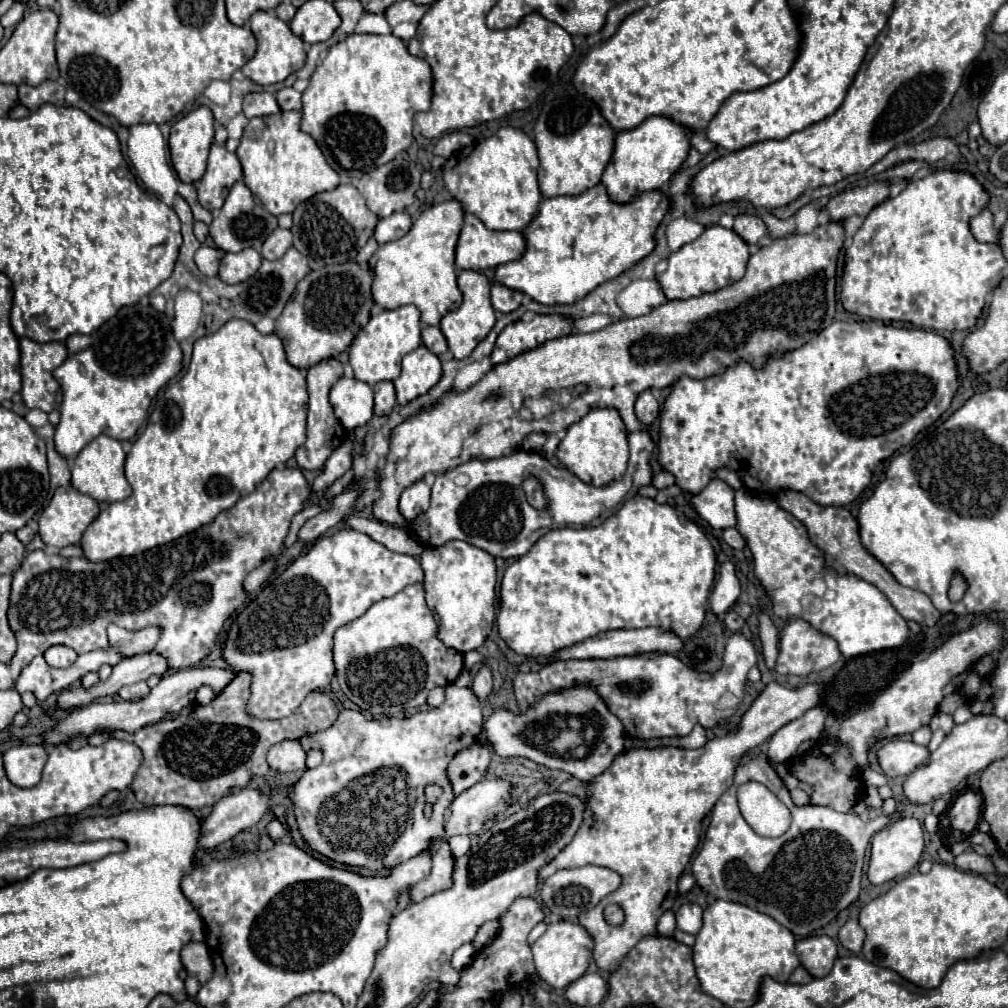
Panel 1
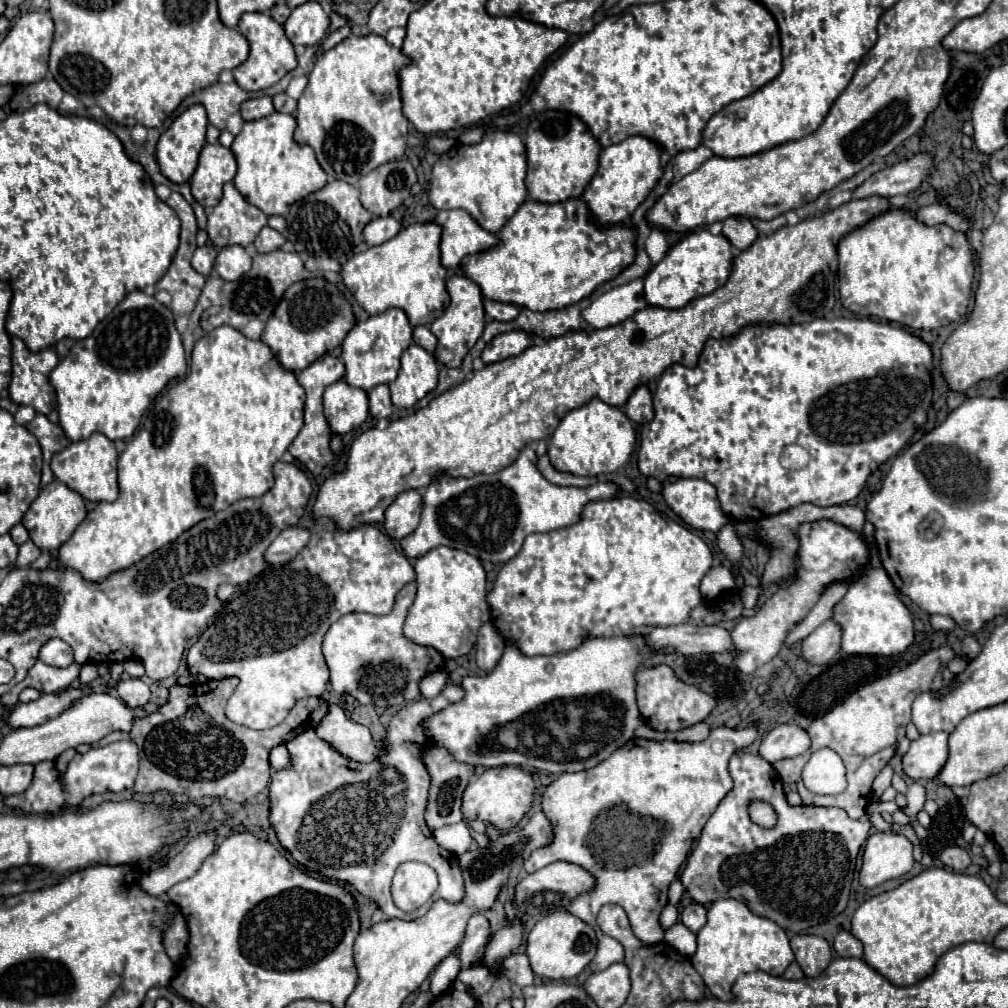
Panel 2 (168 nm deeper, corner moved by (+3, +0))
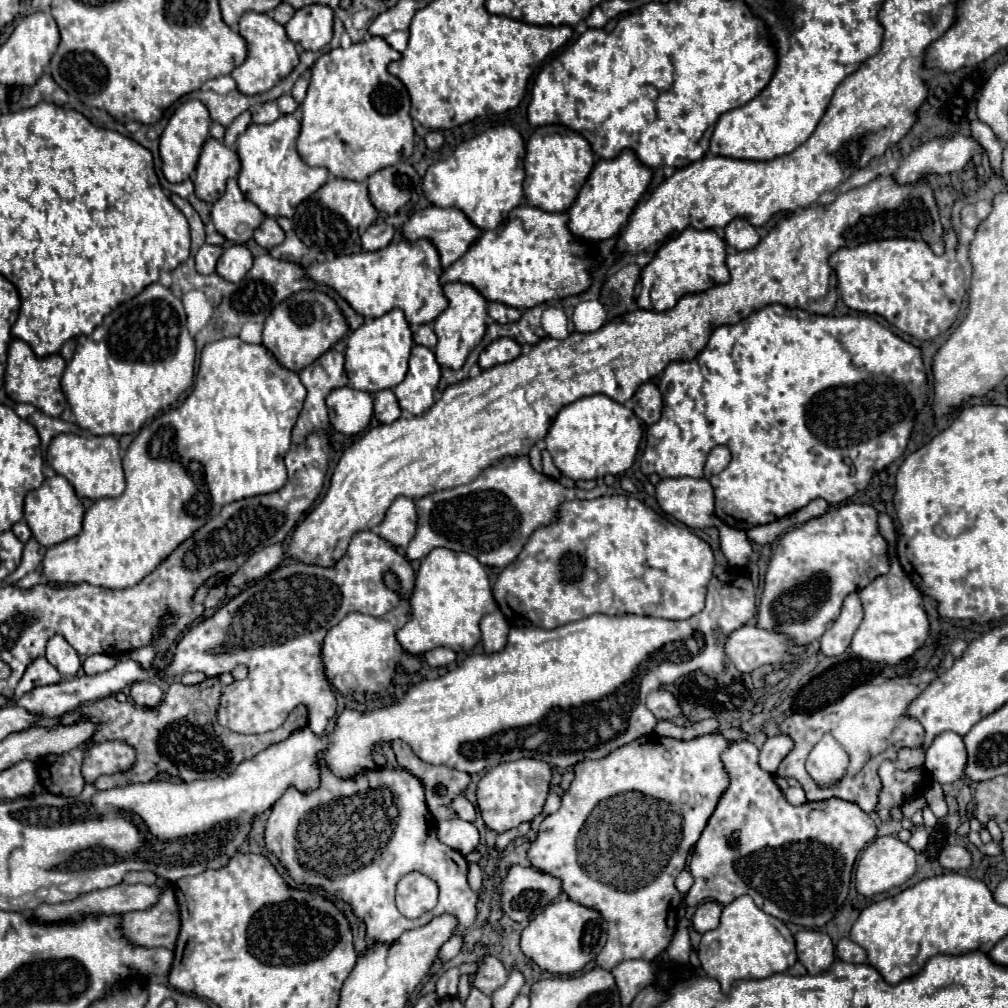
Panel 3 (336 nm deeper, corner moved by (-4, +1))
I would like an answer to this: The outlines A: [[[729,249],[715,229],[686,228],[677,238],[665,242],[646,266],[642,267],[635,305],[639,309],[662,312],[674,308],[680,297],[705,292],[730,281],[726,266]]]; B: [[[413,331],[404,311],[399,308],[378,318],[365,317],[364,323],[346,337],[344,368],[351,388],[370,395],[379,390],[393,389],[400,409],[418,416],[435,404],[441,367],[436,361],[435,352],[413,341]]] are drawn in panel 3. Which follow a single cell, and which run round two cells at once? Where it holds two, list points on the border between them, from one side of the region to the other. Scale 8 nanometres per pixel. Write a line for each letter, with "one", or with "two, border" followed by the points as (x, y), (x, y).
A: one
B: two, border (414, 342), (410, 348), (407, 371), (403, 378), (392, 388)

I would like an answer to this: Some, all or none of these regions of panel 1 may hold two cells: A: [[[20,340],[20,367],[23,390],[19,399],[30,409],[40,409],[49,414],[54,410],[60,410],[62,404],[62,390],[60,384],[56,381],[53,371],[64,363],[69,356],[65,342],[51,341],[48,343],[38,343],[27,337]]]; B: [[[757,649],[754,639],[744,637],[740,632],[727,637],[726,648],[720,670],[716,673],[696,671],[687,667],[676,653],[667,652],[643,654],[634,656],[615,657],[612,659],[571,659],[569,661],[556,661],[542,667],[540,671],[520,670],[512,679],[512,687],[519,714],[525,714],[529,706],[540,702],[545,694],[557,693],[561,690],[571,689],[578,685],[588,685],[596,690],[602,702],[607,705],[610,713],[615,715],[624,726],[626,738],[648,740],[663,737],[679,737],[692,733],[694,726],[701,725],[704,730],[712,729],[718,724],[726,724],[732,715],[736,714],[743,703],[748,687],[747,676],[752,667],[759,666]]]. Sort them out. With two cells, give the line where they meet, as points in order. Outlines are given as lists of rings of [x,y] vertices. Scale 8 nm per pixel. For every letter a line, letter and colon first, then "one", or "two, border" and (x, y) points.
A: one
B: one

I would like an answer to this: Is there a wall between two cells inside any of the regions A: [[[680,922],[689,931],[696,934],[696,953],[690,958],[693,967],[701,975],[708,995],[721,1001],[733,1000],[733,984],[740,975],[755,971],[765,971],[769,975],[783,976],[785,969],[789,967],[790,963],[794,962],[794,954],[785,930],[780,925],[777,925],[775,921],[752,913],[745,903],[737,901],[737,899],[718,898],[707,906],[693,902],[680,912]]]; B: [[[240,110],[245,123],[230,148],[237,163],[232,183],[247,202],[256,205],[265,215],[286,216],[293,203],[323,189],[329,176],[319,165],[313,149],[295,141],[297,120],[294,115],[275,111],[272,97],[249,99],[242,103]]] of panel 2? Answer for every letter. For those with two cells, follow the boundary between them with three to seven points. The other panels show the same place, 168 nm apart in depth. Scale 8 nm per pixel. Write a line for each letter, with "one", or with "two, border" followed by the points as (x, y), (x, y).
A: two, border (707, 906), (706, 921), (697, 933)
B: two, border (275, 111), (261, 118), (245, 122)

